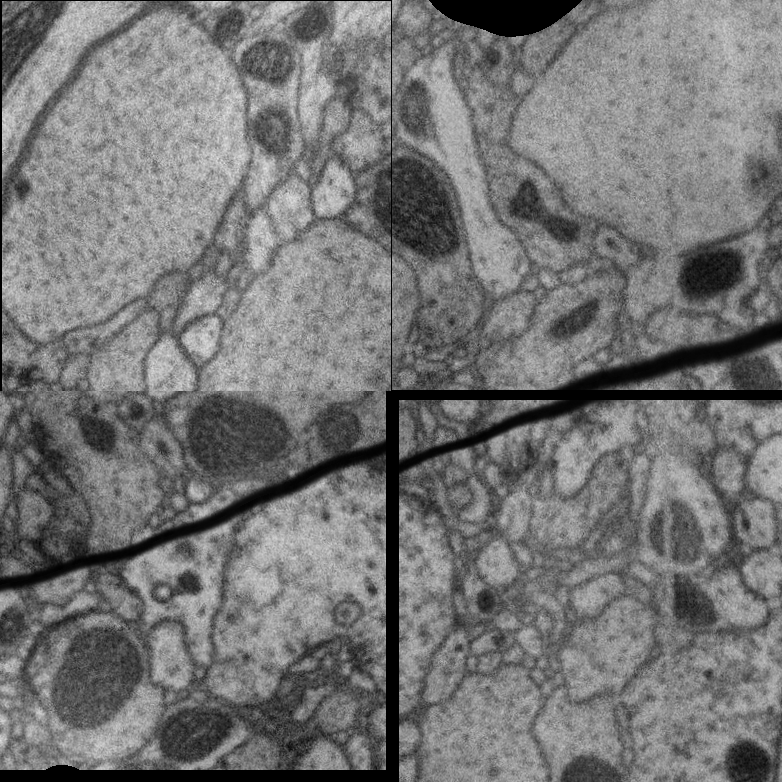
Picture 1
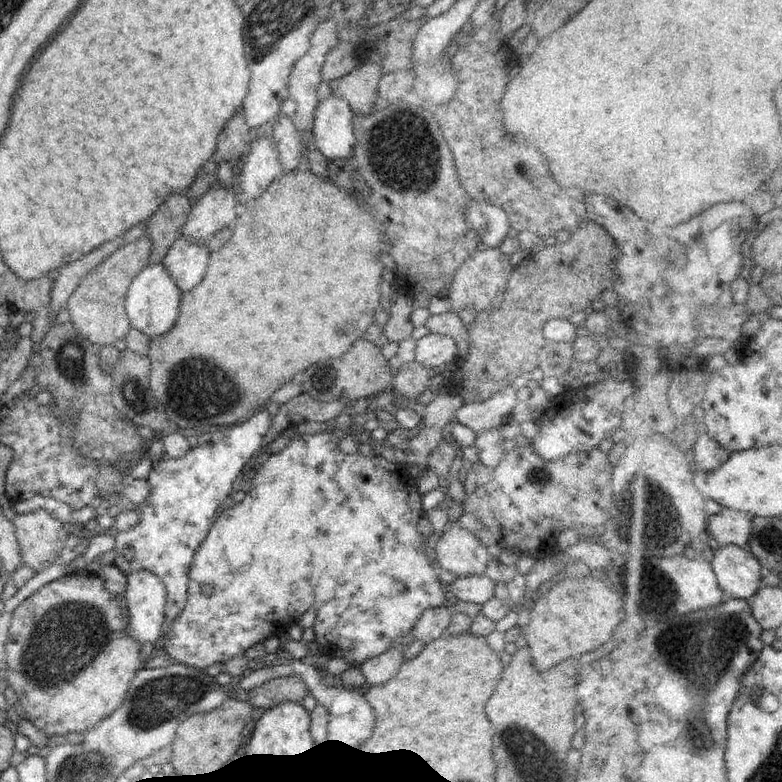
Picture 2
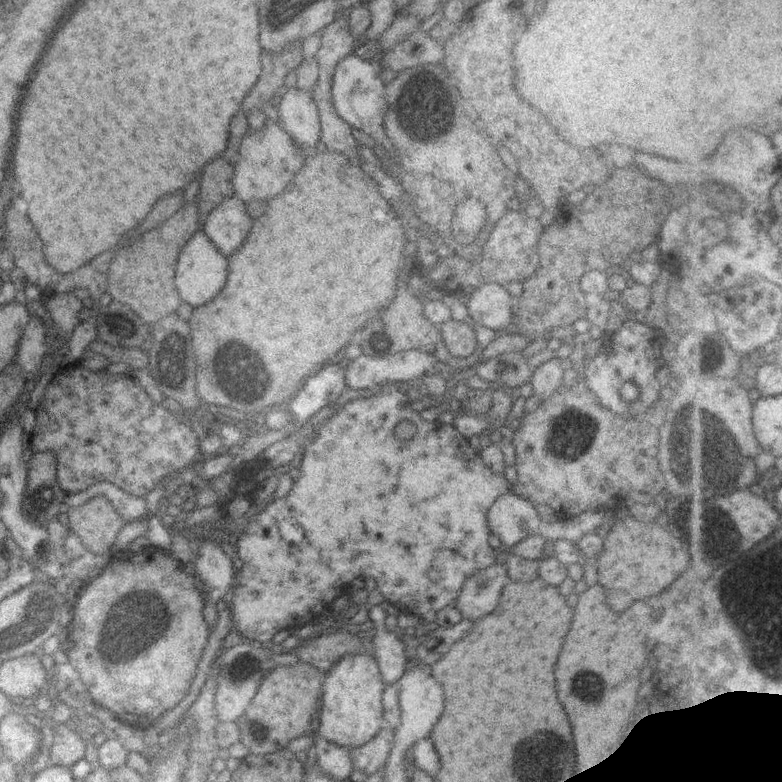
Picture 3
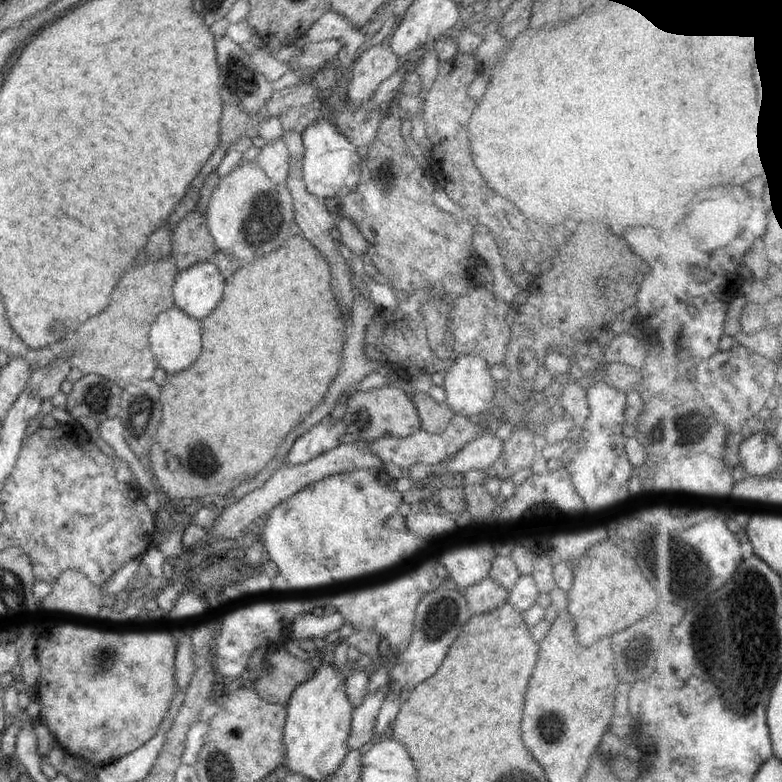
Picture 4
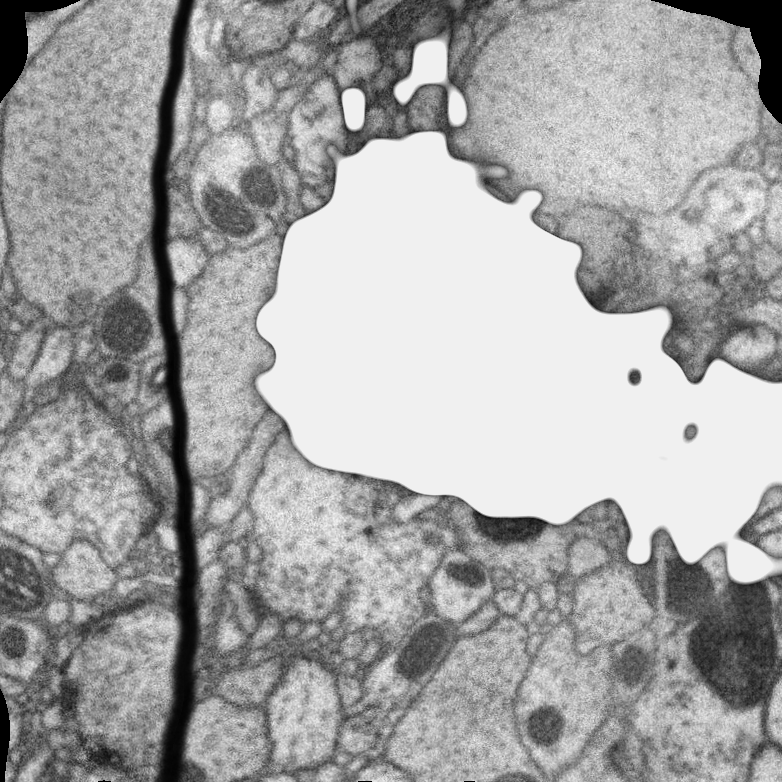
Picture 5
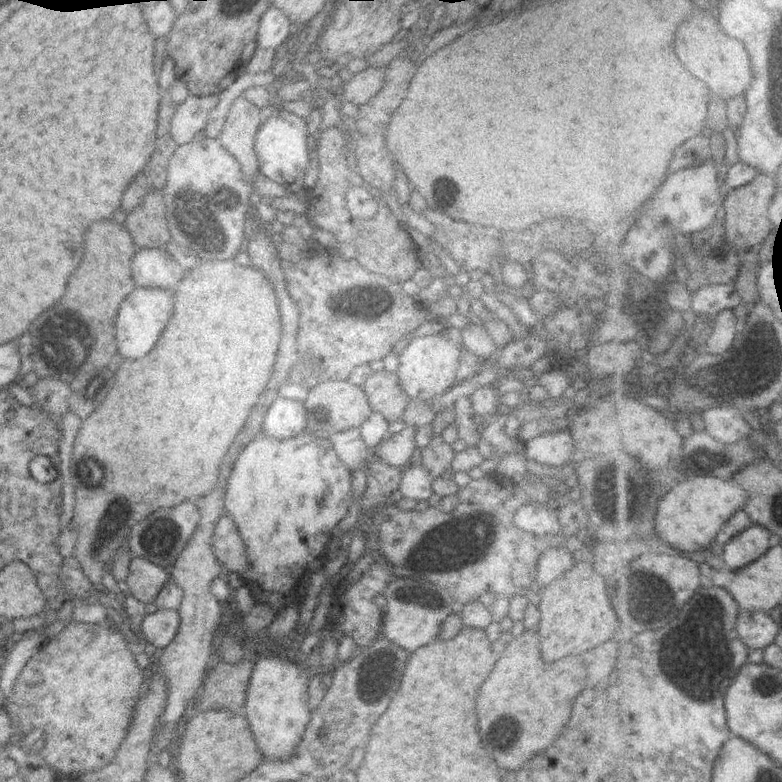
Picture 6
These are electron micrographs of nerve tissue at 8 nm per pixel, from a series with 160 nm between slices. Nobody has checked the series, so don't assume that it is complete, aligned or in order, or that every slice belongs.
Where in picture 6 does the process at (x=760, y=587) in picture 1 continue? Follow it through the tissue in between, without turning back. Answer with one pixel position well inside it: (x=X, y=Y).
(x=752, y=544)

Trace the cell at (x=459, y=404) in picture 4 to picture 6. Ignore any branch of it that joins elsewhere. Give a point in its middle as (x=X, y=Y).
(x=428, y=368)

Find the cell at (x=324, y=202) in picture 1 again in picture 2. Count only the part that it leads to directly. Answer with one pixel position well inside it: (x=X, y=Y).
(x=334, y=136)

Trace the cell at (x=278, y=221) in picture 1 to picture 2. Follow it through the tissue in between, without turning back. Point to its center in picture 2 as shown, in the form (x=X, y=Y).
(x=289, y=143)

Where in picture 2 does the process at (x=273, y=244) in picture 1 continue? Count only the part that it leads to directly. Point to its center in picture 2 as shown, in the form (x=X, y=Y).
(x=262, y=168)

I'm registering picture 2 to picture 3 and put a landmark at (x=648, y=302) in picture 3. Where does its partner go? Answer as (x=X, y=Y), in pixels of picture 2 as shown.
(x=603, y=350)

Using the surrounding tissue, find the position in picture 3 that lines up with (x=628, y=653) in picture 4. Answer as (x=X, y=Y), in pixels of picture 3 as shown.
(x=660, y=606)

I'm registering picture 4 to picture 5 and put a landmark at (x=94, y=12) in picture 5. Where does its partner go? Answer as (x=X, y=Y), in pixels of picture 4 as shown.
(x=78, y=15)

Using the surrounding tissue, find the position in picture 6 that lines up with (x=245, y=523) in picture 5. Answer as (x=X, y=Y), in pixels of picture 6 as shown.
(x=221, y=545)

